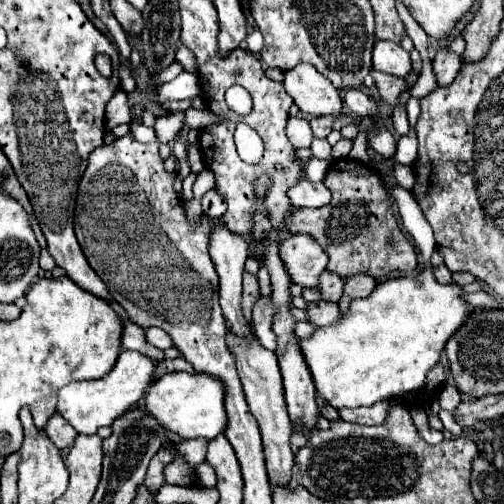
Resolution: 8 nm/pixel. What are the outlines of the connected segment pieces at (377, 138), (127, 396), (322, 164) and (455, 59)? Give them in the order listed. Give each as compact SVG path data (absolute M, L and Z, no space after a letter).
M374 131L368 135L368 145L378 155L390 159L396 153L396 139L390 131Z
M124 349L118 355L116 365L112 371L96 381L74 381L68 383L58 391L58 403L56 411L78 431L84 435L94 435L100 427L110 427L116 417L120 417L126 409L138 403L138 399L144 395L146 387L152 385L152 373L154 373L156 361L140 355L138 351Z
M312 157L306 165L304 165L304 177L306 179L310 179L310 181L322 181L324 179L324 175L326 175L326 167L328 167L330 163L328 161L320 161L320 159L316 159L316 157Z
M442 47L432 61L432 69L434 69L434 75L436 75L438 87L448 87L454 81L454 77L458 75L460 67L462 67L460 57L450 53L446 47Z

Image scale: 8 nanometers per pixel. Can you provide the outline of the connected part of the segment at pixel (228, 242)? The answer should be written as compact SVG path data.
M210 219L210 247L208 247L208 253L210 253L210 259L216 267L216 273L218 273L218 279L220 279L220 307L222 307L222 313L230 325L230 329L236 331L238 337L250 337L250 327L248 327L248 321L242 319L242 309L240 309L240 295L242 295L242 273L244 273L244 263L246 263L246 257L248 257L248 243L242 235L236 235L232 231L228 231L228 227L222 225L222 221L214 221Z

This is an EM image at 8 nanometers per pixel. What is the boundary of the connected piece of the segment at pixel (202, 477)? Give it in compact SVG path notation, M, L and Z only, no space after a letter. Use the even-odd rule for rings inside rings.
M204 461L200 467L196 467L196 477L198 477L198 483L202 485L202 487L216 487L216 483L218 483L218 479L216 479L216 471Z

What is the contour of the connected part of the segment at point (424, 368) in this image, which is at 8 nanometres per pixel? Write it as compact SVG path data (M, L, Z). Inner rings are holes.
M398 185L390 187L390 193L400 205L402 224L424 255L426 267L416 277L398 277L376 285L372 295L352 301L348 313L336 323L298 341L318 395L334 409L368 407L422 387L426 373L438 363L442 347L462 325L462 319L470 315L462 299L462 287L456 283L440 285L434 279L430 259L436 241L414 195Z

